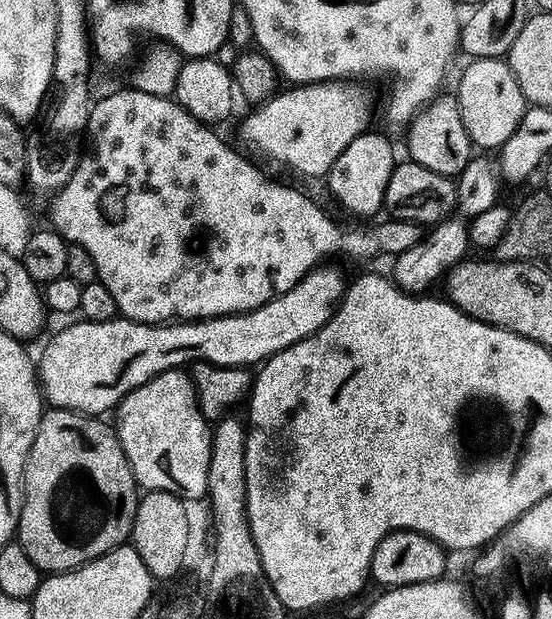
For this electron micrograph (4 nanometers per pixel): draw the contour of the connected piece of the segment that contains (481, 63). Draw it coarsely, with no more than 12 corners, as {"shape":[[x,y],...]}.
{"shape":[[472,59],[460,77],[473,146],[499,150],[522,123],[507,60]]}

